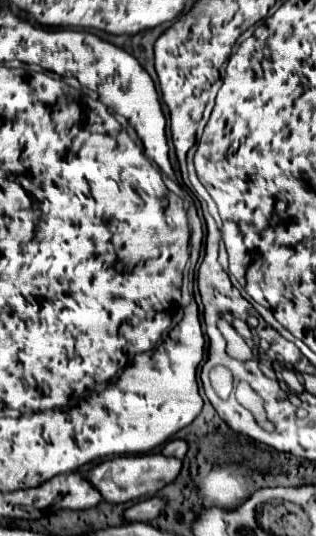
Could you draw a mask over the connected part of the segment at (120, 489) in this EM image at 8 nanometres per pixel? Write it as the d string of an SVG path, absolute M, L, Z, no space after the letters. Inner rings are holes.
M159 452L157 454L137 454L137 456L117 456L117 458L105 460L99 466L95 466L91 472L87 472L87 478L91 478L95 486L99 486L99 492L103 494L107 502L121 504L121 502L131 502L143 496L157 494L163 486L167 486L179 476L181 468L183 468L183 462L179 458L163 456Z

